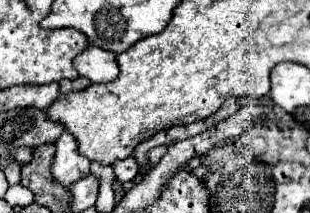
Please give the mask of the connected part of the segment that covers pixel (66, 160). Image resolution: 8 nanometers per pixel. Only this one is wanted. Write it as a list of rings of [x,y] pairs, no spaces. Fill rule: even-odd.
[[[64,131],[56,141],[56,159],[52,173],[62,185],[72,185],[90,173],[90,160],[78,153],[78,141],[68,131]]]

